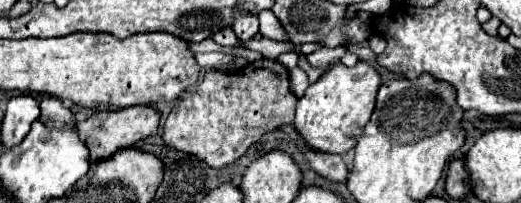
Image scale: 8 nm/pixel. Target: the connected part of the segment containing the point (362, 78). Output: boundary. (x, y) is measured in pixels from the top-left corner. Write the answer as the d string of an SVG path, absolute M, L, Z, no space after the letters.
M341 62L331 64L323 76L313 82L305 96L297 102L297 114L293 126L299 130L303 140L321 150L343 154L355 146L355 138L363 132L369 116L375 108L375 96L381 86L381 74L369 62L357 62L357 66L347 68Z

